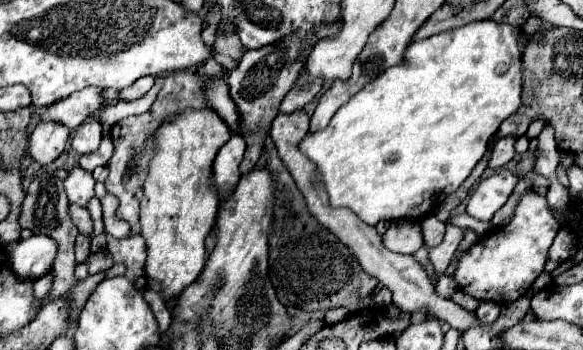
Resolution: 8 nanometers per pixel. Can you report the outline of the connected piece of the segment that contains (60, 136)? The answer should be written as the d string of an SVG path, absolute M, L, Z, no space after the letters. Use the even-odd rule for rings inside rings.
M43 120L35 126L35 130L29 136L27 154L41 166L47 166L65 150L67 140L69 128L65 124Z

